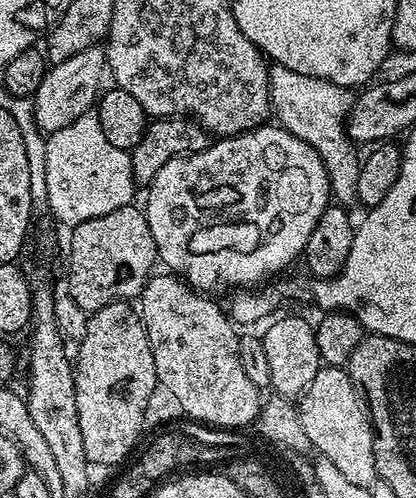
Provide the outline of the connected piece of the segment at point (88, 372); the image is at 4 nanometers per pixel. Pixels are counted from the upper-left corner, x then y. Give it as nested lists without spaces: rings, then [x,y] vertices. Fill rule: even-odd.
[[[131,302],[111,303],[87,316],[84,340],[80,343],[80,356],[75,356],[76,400],[78,401],[78,426],[82,428],[82,449],[86,449],[89,464],[101,463],[111,468],[124,455],[139,430],[144,402],[158,391],[158,380],[154,369],[154,353],[137,308]]]

